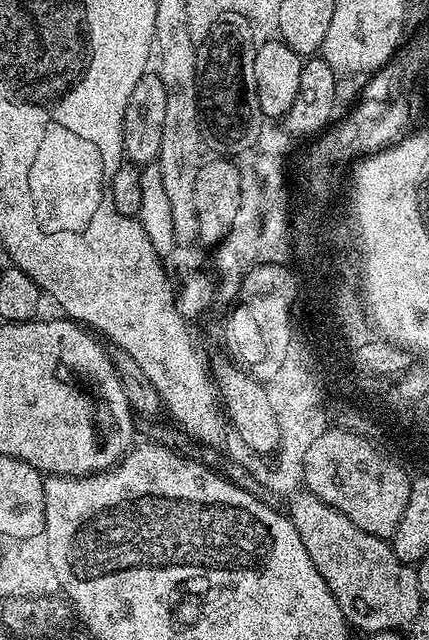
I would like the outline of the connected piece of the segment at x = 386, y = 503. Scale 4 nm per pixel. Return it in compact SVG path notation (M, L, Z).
M330 433L310 449L306 457L306 472L301 480L310 481L310 492L319 501L348 515L348 519L352 519L360 531L368 531L383 539L393 538L400 515L404 515L404 507L408 507L412 480L402 476L396 463L388 462L385 455L374 452L358 437Z

